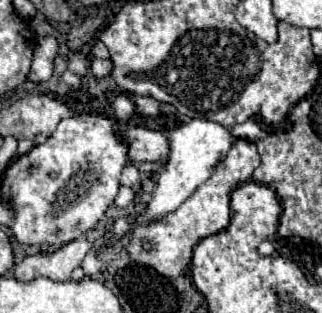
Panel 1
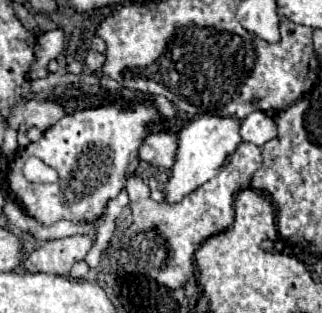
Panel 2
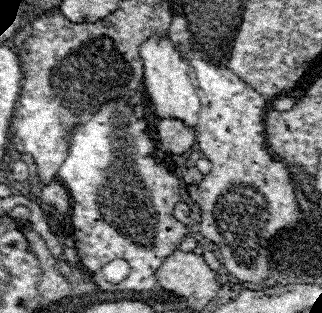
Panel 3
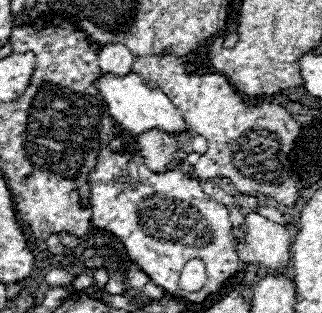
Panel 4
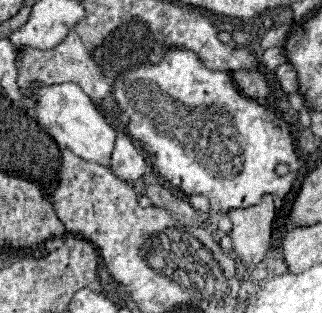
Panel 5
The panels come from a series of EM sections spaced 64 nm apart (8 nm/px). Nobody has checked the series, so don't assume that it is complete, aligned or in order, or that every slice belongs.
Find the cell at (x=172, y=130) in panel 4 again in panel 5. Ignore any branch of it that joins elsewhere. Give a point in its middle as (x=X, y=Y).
(x=72, y=119)

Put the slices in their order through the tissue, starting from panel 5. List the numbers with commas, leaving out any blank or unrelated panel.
5, 3, 4, 2, 1

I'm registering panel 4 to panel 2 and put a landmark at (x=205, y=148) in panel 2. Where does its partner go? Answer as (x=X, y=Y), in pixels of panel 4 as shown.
(x=146, y=114)

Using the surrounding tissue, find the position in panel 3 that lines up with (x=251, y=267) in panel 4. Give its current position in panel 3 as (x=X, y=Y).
(x=169, y=298)

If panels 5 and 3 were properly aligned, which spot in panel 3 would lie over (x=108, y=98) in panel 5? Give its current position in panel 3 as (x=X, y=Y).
(x=133, y=83)

